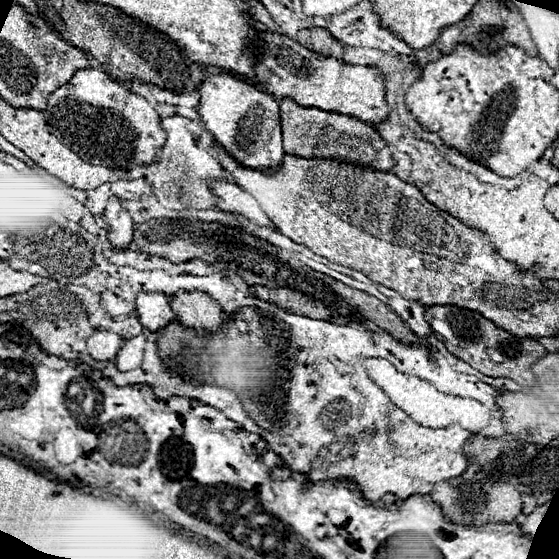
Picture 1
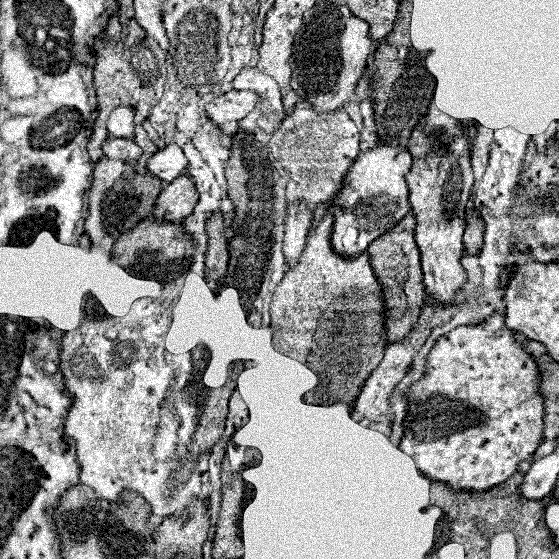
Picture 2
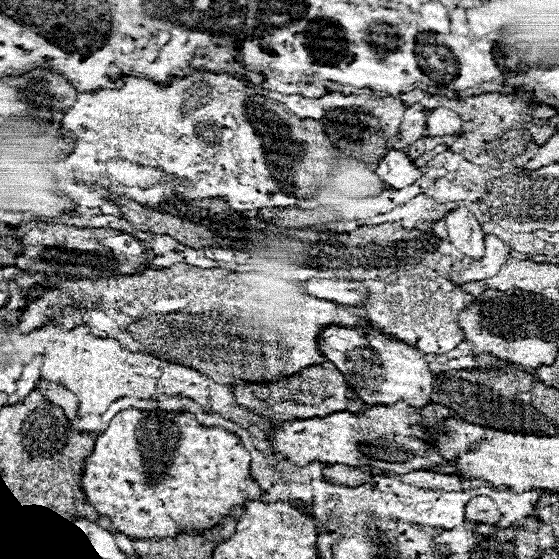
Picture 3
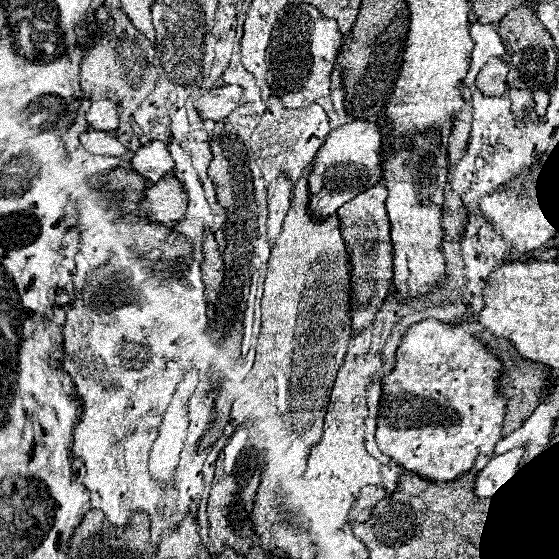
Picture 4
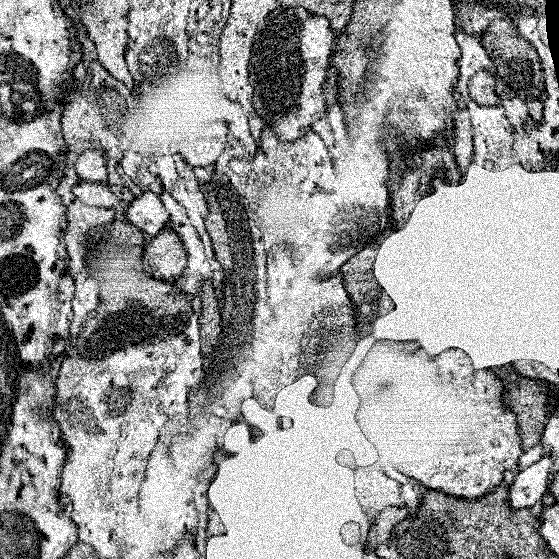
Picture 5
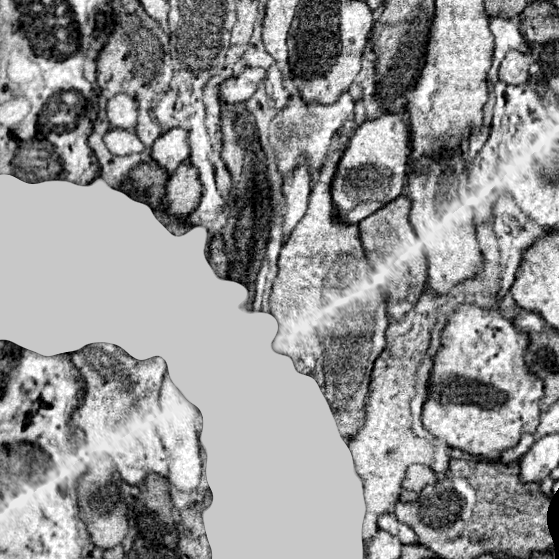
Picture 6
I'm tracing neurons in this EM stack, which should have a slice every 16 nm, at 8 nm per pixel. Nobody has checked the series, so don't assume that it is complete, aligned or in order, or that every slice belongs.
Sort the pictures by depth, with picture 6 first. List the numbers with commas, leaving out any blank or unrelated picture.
6, 1, 4, 5, 3, 2

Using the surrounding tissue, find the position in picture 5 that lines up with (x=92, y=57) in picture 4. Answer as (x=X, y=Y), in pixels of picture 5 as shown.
(x=73, y=112)

